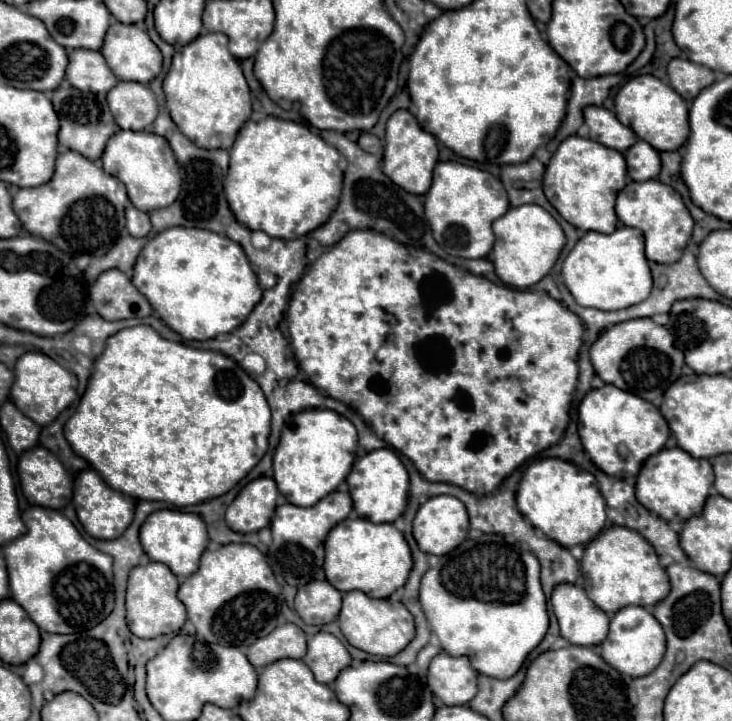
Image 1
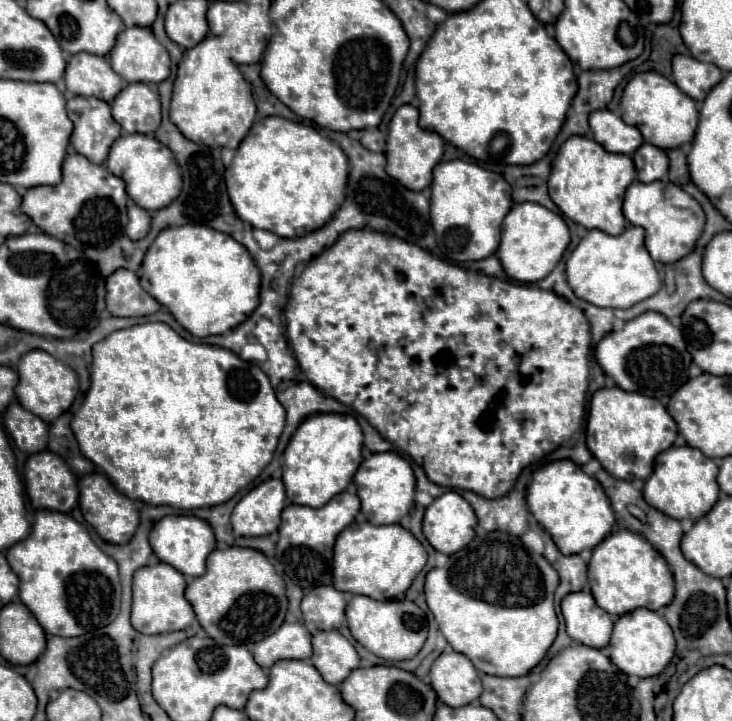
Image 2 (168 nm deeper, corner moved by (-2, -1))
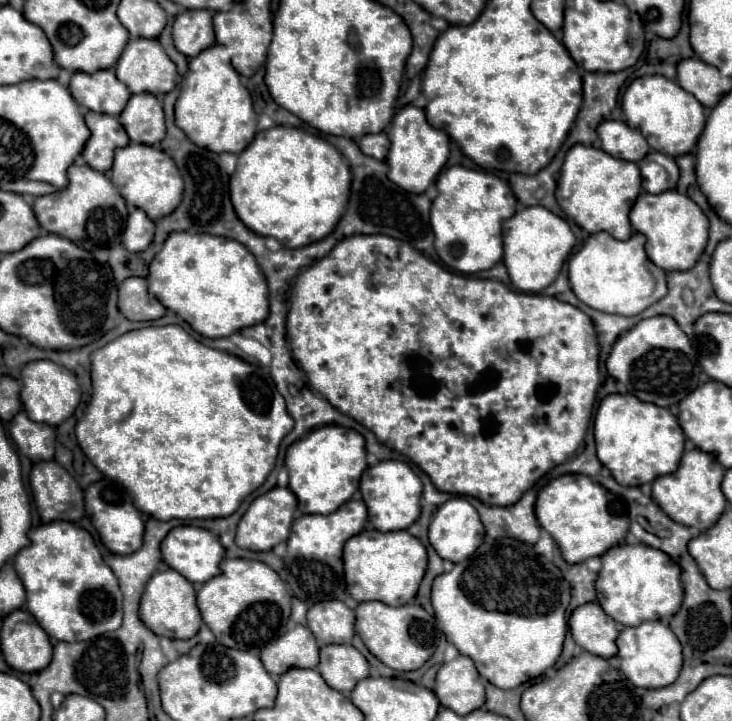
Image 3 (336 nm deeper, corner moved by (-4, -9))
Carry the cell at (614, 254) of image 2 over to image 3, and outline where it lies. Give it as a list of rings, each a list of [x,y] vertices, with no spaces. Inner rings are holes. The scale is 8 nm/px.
[[[609,233],[591,235],[579,253],[569,259],[571,289],[593,309],[615,315],[639,315],[655,301],[667,295],[665,271],[661,271],[645,253],[645,235],[633,233],[627,241],[613,239]]]

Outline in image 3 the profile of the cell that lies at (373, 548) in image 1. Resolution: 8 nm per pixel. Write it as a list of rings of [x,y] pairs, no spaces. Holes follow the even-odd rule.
[[[373,527],[363,529],[359,535],[345,543],[343,551],[347,591],[357,601],[383,601],[387,605],[405,605],[417,595],[419,583],[427,571],[427,549],[407,531],[381,533]]]

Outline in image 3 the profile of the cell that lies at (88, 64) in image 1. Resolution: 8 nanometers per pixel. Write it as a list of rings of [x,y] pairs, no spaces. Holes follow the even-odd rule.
[[[113,69],[73,73],[69,91],[79,105],[107,115],[119,115],[131,97],[131,91],[115,77]]]

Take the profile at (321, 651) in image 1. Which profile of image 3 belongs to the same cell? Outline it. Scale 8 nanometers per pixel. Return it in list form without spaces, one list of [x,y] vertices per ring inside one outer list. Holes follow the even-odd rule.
[[[327,645],[321,649],[317,671],[329,687],[351,693],[357,681],[369,677],[369,663],[353,645]]]

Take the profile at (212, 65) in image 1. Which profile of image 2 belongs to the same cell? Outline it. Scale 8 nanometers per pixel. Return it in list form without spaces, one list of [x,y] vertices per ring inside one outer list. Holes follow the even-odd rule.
[[[207,35],[201,43],[187,49],[179,63],[171,97],[171,121],[179,127],[179,131],[193,143],[237,149],[251,129],[253,119],[255,101],[251,85],[231,61],[229,51],[221,47],[221,37]]]

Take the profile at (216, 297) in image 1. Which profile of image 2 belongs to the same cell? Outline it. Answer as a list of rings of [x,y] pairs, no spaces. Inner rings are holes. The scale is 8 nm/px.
[[[181,225],[163,229],[149,247],[137,275],[141,287],[151,297],[155,297],[163,307],[167,307],[169,313],[177,319],[177,323],[195,337],[223,335],[229,329],[243,323],[259,305],[261,277],[249,251],[241,243],[237,243],[231,235],[219,233],[205,225]]]

